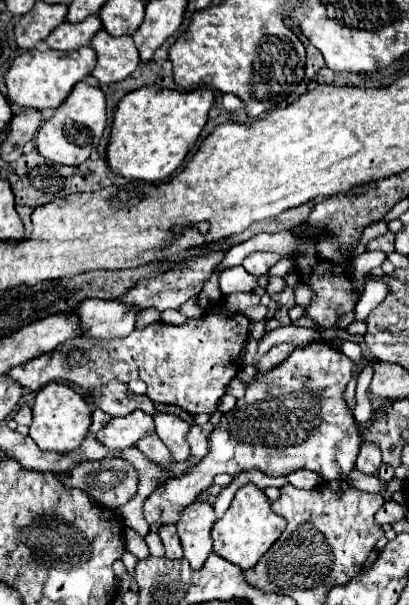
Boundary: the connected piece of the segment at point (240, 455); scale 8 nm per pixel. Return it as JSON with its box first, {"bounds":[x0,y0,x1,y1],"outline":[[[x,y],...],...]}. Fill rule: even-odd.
{"bounds":[143,341,371,523],"outline":[[[313,341],[305,347],[297,347],[283,363],[269,369],[267,373],[257,373],[245,387],[245,397],[237,399],[237,405],[223,413],[221,423],[213,429],[213,435],[209,435],[209,453],[191,467],[189,473],[177,479],[169,479],[161,491],[153,491],[149,499],[143,503],[143,515],[145,521],[151,523],[175,523],[179,519],[179,513],[183,507],[195,501],[195,497],[205,491],[213,477],[219,473],[237,475],[247,469],[259,469],[265,475],[289,475],[297,469],[309,469],[319,473],[323,479],[347,479],[347,475],[355,467],[355,459],[359,453],[361,437],[357,431],[355,417],[347,405],[345,389],[347,383],[357,377],[369,363],[371,355],[363,353],[361,361],[351,361],[345,353],[341,353],[337,347],[325,343],[325,341]]]}

